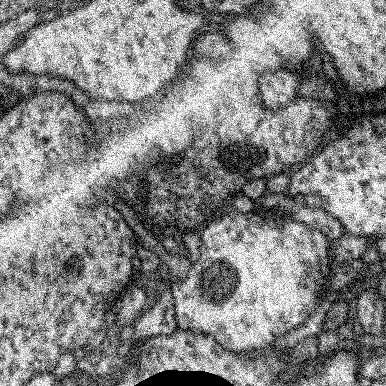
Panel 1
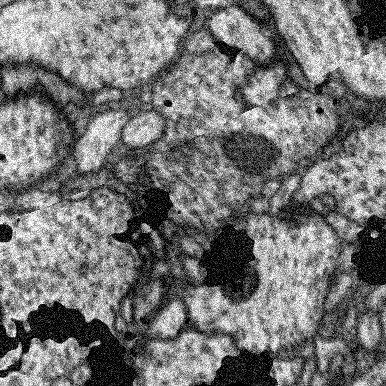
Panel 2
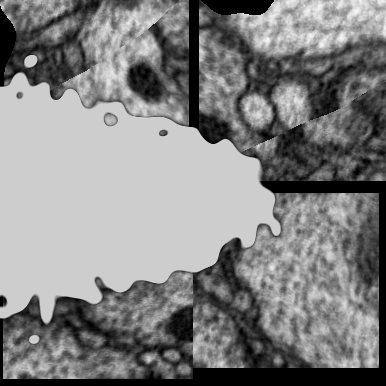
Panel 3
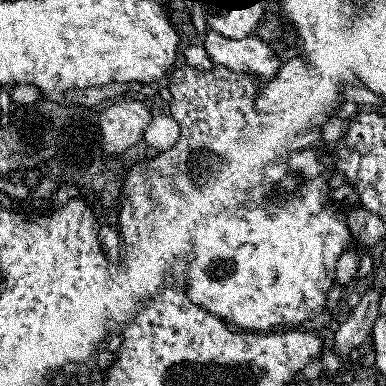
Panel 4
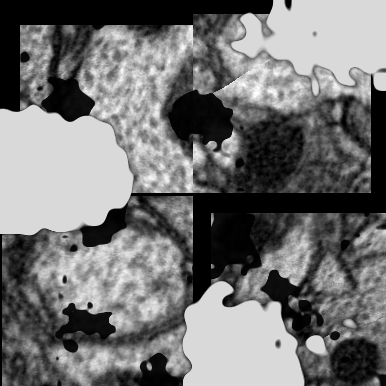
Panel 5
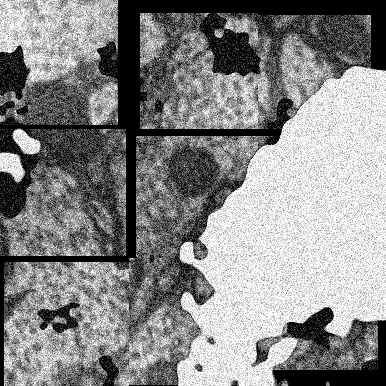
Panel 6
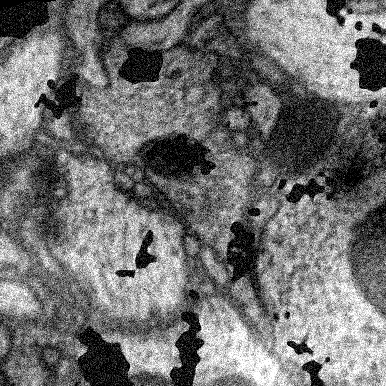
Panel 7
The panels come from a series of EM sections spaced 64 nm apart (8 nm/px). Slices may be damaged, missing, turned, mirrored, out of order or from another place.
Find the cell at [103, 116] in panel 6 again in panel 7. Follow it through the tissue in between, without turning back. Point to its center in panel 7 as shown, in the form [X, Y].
[263, 102]

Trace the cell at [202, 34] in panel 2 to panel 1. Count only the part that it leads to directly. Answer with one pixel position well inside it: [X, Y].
[211, 45]

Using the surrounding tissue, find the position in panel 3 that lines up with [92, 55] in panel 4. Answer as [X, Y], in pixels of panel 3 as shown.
[321, 26]

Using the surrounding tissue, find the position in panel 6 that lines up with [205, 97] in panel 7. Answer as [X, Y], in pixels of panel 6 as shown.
[173, 111]

